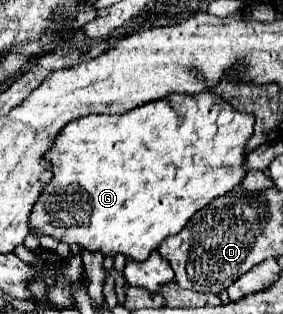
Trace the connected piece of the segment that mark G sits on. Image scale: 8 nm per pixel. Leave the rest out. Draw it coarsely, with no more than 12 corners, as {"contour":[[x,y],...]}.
{"contour":[[215,94],[83,116],[29,228],[141,262],[245,176]]}

